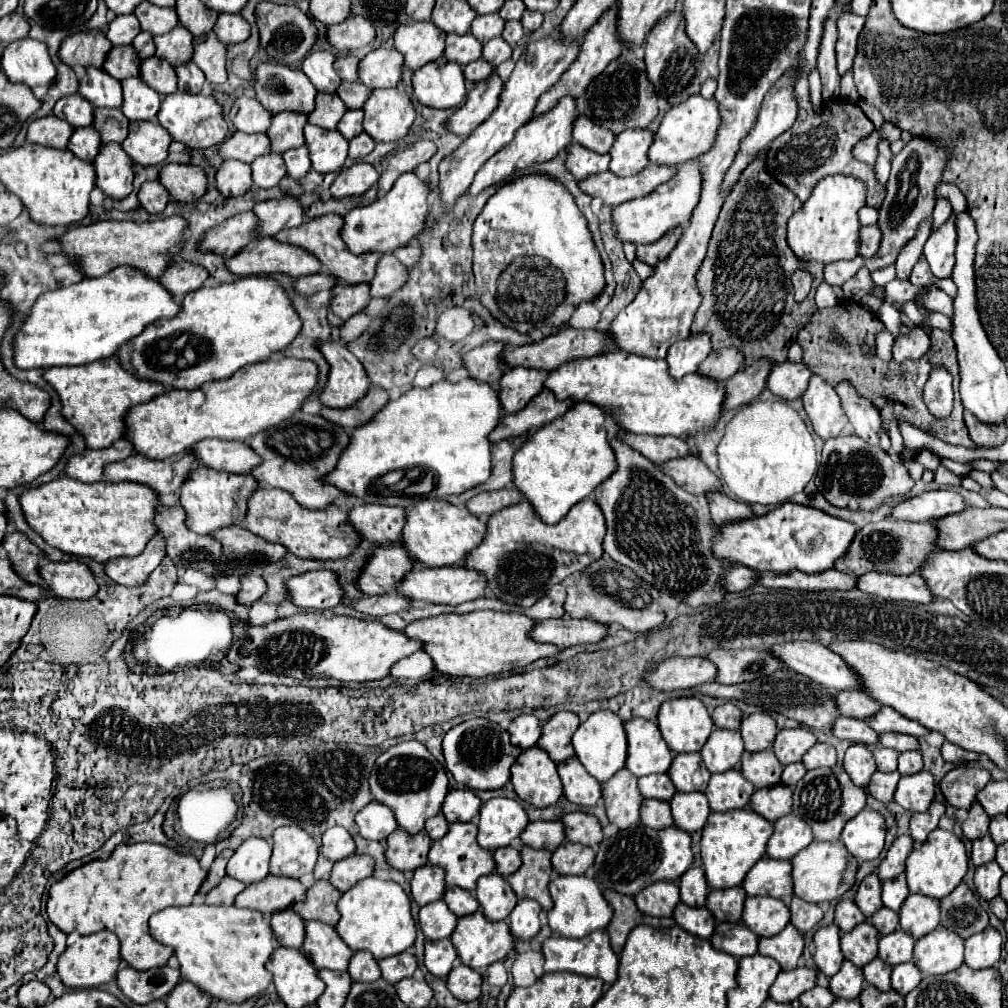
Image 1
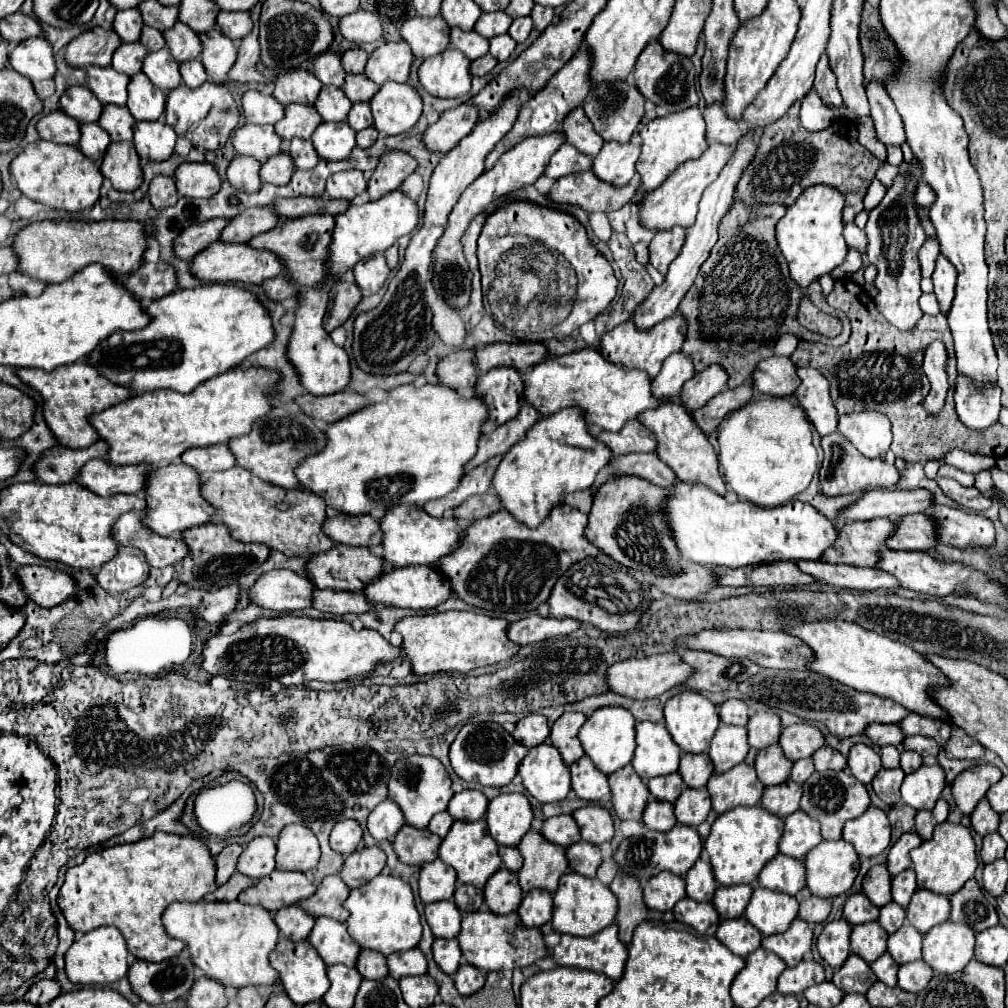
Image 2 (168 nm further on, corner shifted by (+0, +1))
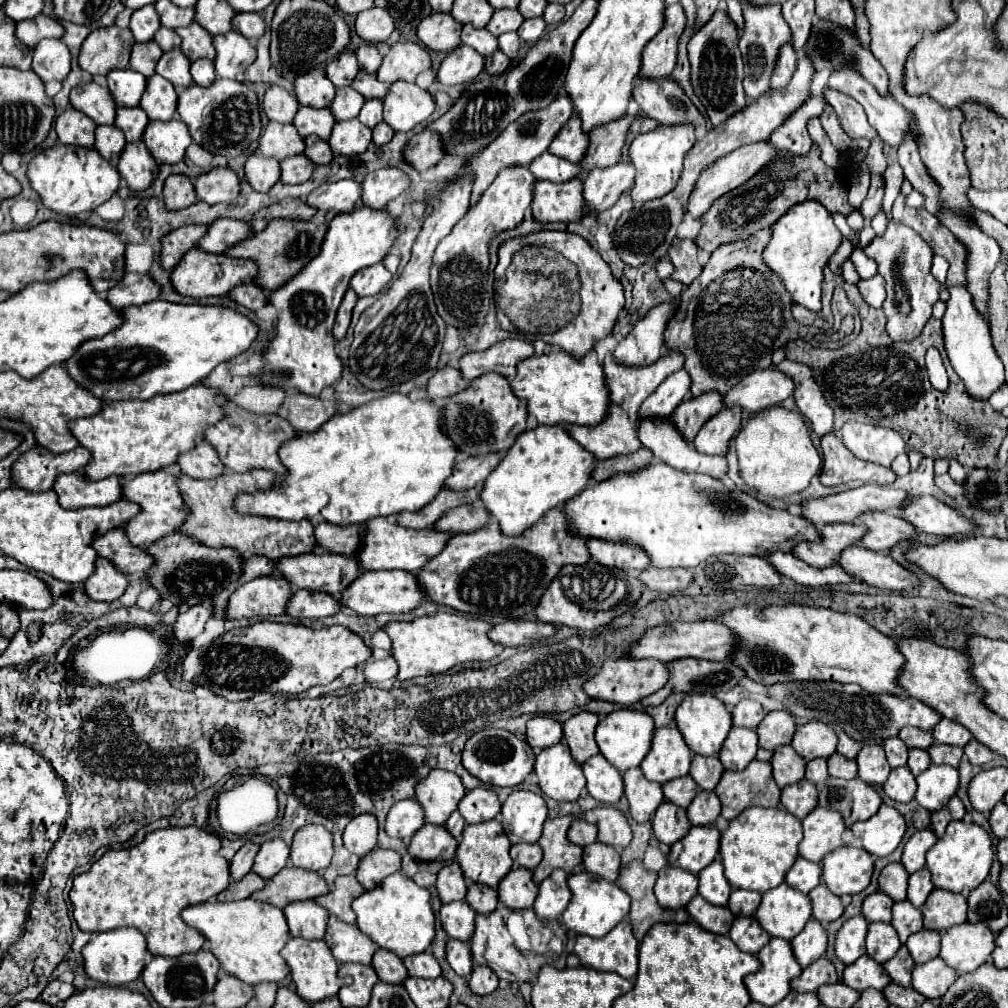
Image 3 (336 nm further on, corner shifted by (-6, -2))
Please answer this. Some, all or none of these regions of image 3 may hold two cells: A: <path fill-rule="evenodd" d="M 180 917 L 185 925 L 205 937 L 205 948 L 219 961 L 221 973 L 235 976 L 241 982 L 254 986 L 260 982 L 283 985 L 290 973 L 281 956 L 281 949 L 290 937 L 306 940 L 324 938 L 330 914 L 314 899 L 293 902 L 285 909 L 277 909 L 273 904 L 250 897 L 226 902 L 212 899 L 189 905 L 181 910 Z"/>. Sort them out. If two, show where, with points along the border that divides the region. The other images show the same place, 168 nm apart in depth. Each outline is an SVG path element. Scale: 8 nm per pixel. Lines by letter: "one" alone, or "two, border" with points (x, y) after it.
A: two, border (283, 909), (286, 923), (290, 936)

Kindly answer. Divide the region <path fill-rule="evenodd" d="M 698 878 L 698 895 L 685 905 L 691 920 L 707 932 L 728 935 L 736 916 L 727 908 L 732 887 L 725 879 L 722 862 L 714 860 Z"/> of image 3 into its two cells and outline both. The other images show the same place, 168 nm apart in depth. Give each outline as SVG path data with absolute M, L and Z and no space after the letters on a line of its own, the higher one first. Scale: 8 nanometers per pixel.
M714 860L698 875L698 895L716 906L727 906L732 887L724 876L720 860Z
M696 895L685 905L691 920L701 928L717 935L728 935L734 918L727 906L716 906L705 900L701 895Z

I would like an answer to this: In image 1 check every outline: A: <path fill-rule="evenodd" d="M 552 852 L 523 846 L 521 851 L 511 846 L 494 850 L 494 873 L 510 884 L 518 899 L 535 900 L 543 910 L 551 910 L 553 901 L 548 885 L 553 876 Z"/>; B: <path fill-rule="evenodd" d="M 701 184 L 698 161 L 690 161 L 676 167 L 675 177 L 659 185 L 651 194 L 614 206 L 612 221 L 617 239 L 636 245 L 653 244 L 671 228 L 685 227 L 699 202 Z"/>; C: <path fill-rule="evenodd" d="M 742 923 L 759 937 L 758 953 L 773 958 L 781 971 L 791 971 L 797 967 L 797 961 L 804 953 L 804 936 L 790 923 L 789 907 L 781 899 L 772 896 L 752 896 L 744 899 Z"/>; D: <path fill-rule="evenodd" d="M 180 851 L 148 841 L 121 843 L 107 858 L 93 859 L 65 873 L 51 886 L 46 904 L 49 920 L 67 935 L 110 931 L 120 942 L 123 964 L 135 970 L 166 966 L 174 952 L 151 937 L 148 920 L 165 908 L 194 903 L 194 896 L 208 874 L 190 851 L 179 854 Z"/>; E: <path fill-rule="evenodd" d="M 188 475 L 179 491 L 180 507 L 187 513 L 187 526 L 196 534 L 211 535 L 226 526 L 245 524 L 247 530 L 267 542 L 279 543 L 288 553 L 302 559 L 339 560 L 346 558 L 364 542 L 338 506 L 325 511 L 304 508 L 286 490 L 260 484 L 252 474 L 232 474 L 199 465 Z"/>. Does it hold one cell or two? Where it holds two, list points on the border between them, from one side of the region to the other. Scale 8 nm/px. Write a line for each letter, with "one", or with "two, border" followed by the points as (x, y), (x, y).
A: two, border (520, 851), (521, 863), (519, 867), (505, 878)
B: one
C: two, border (790, 923), (778, 933), (759, 937)
D: one
E: two, border (261, 484), (247, 500), (245, 523)

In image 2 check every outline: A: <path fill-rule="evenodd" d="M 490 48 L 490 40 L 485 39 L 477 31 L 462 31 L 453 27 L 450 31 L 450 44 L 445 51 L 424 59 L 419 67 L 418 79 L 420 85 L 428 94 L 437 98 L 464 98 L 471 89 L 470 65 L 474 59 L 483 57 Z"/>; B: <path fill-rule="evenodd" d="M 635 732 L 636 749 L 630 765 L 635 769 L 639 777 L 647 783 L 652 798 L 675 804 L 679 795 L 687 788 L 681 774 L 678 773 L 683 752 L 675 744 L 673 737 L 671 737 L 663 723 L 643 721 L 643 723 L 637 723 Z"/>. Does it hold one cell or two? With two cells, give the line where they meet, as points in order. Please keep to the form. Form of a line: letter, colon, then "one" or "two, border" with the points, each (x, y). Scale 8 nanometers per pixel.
A: two, border (448, 48), (452, 47), (460, 50), (472, 61)
B: two, border (677, 772), (653, 776), (646, 782)

